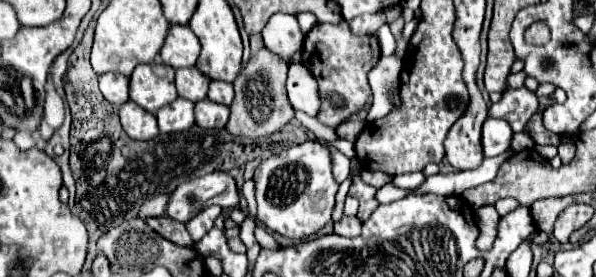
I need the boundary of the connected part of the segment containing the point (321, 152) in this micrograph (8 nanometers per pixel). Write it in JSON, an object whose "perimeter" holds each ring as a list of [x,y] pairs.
{"perimeter":[[[303,142],[281,150],[259,164],[253,180],[257,216],[269,230],[275,230],[287,238],[303,240],[319,232],[331,220],[339,184],[331,174],[331,156],[321,144]]]}

